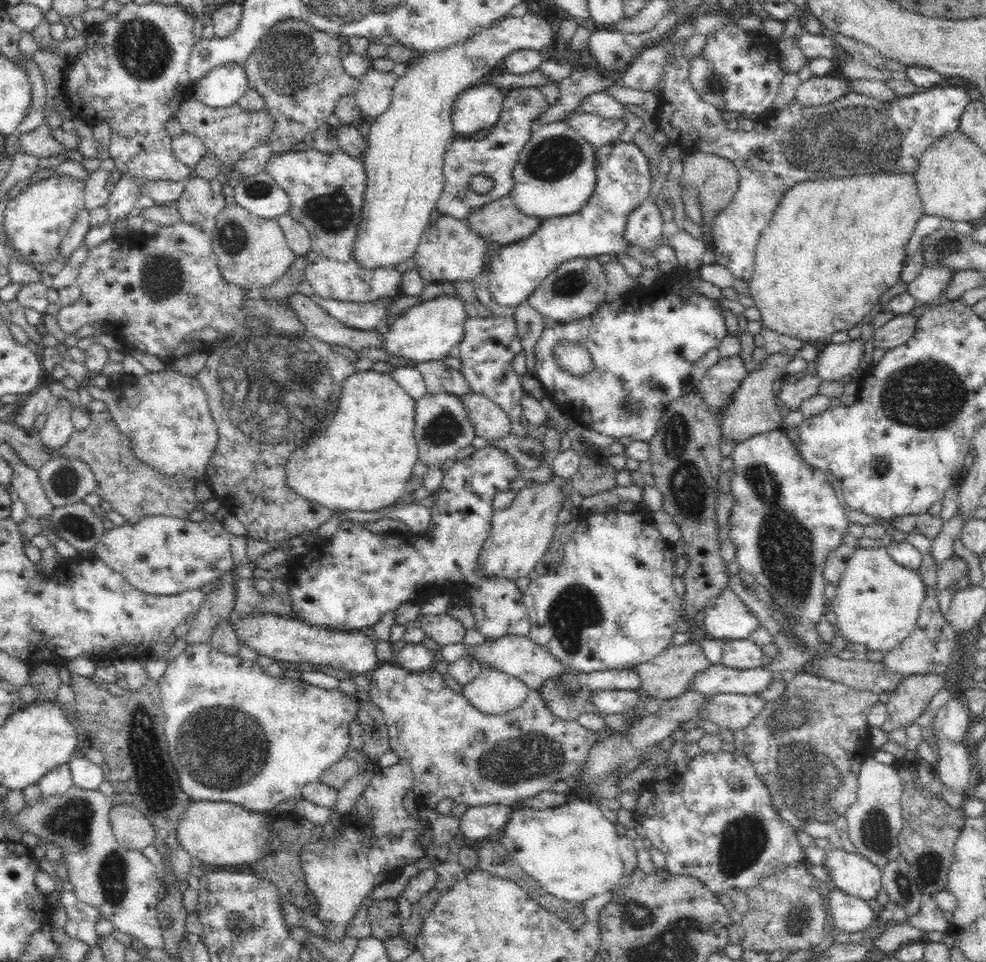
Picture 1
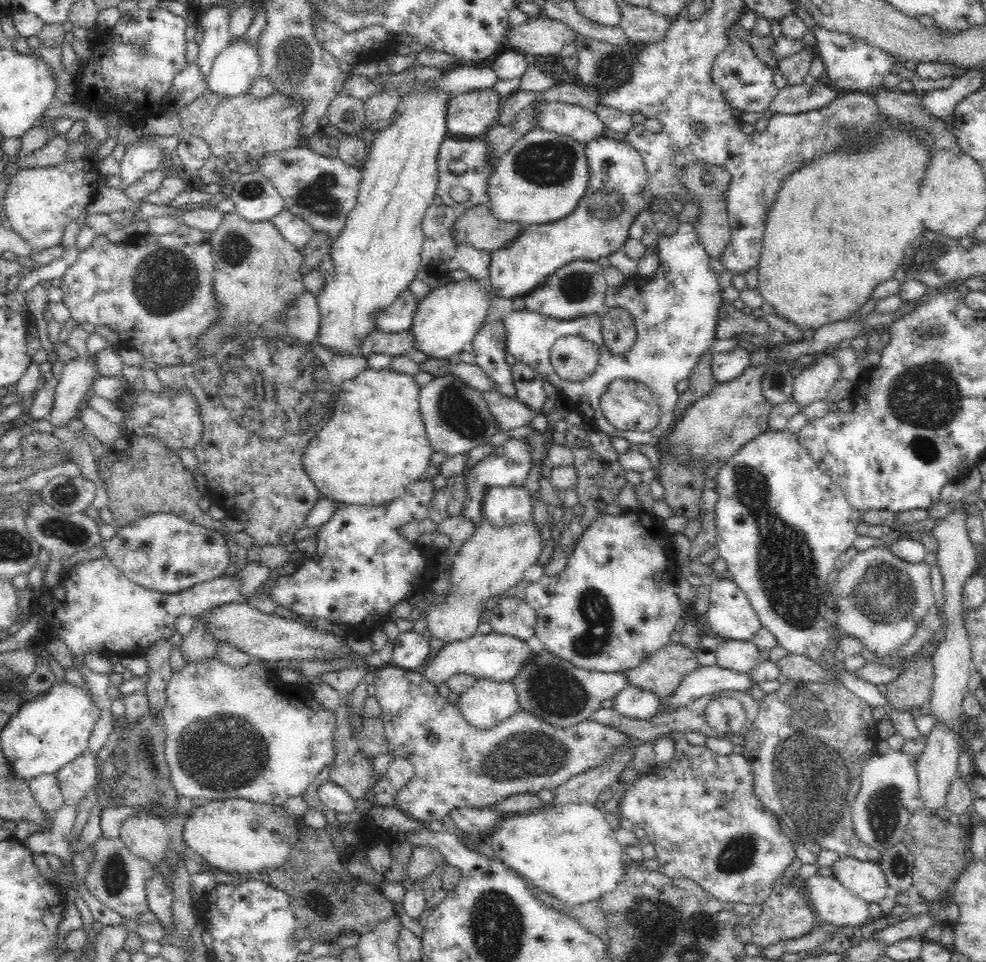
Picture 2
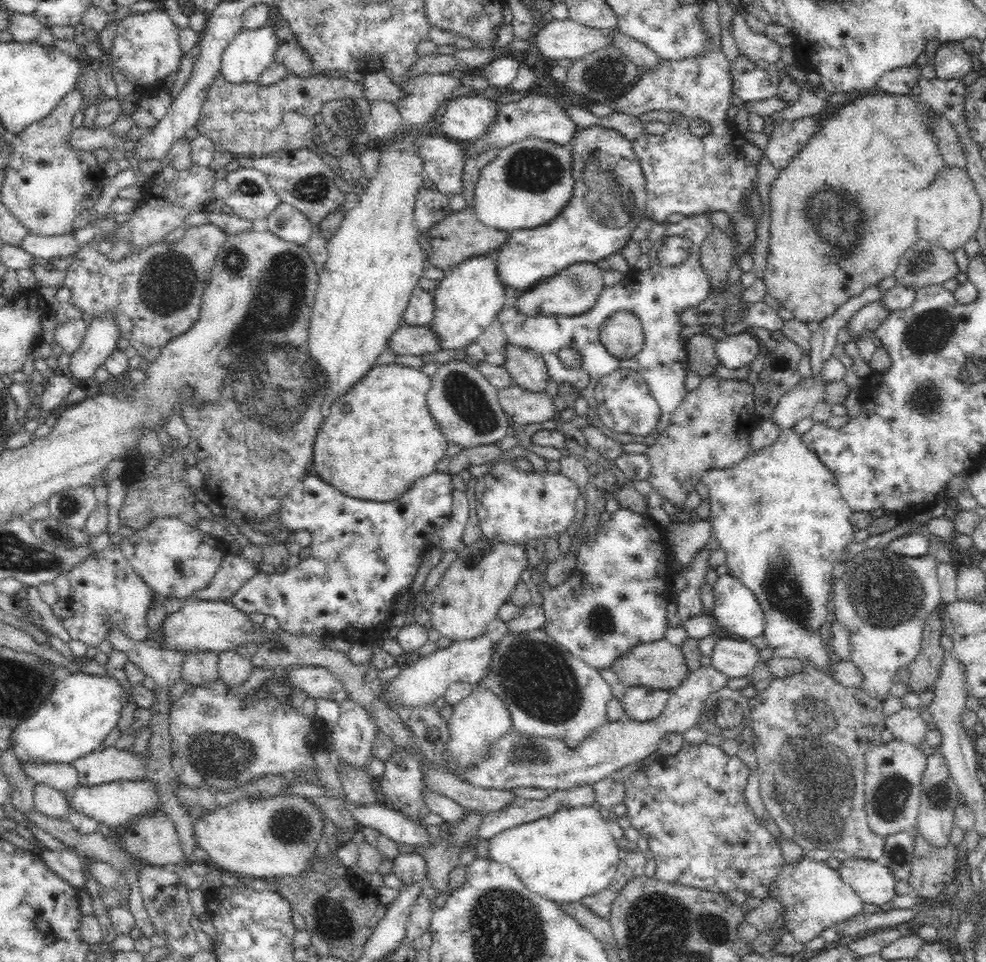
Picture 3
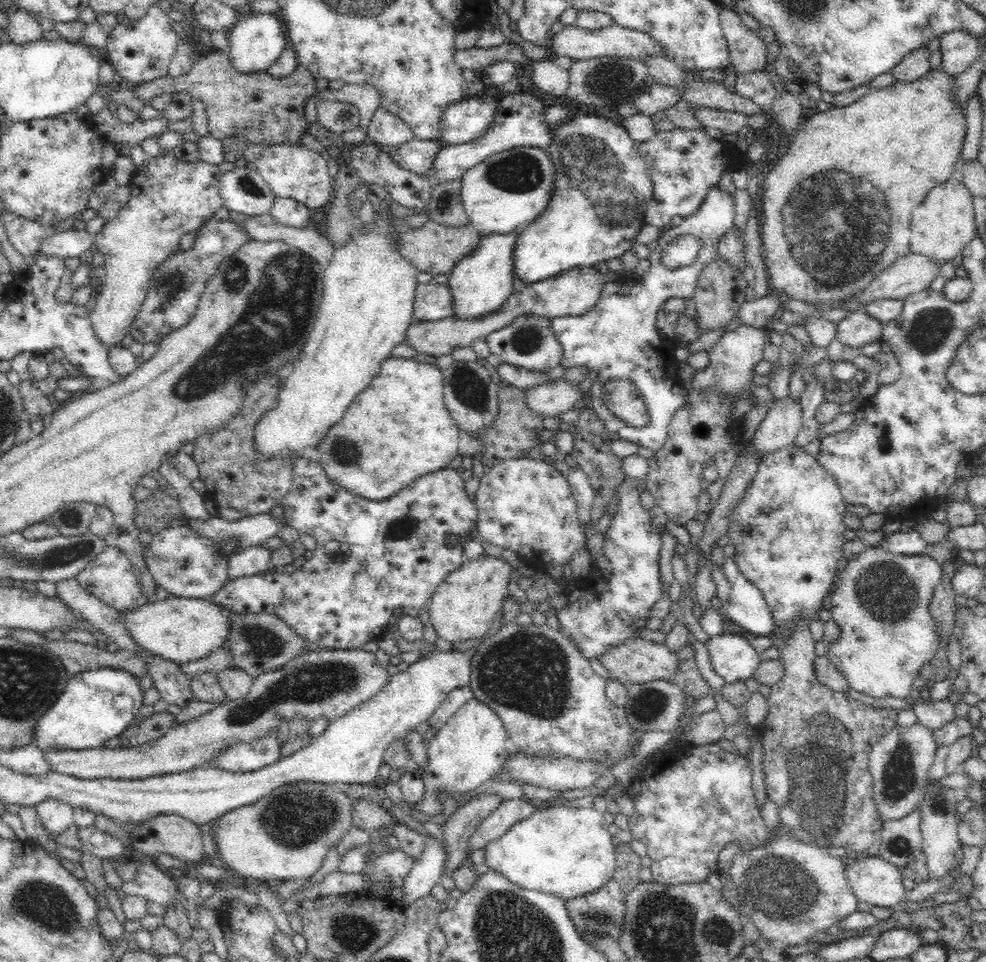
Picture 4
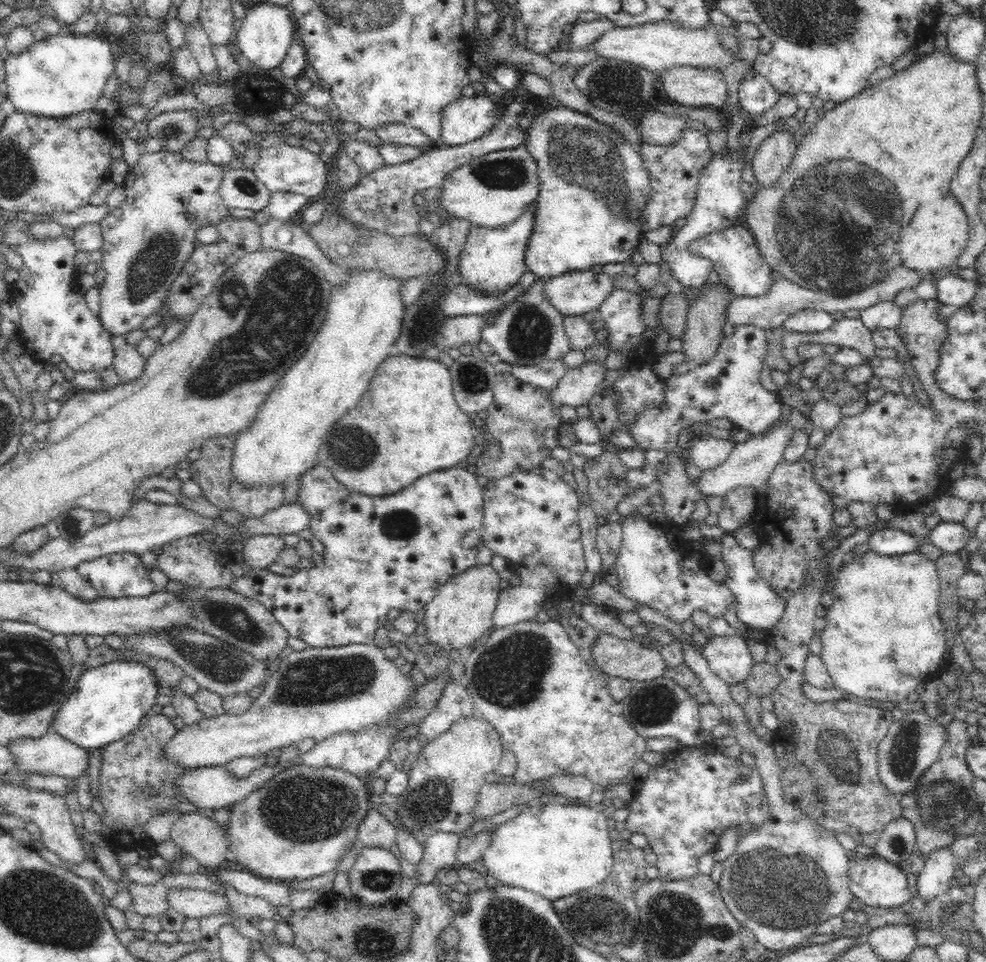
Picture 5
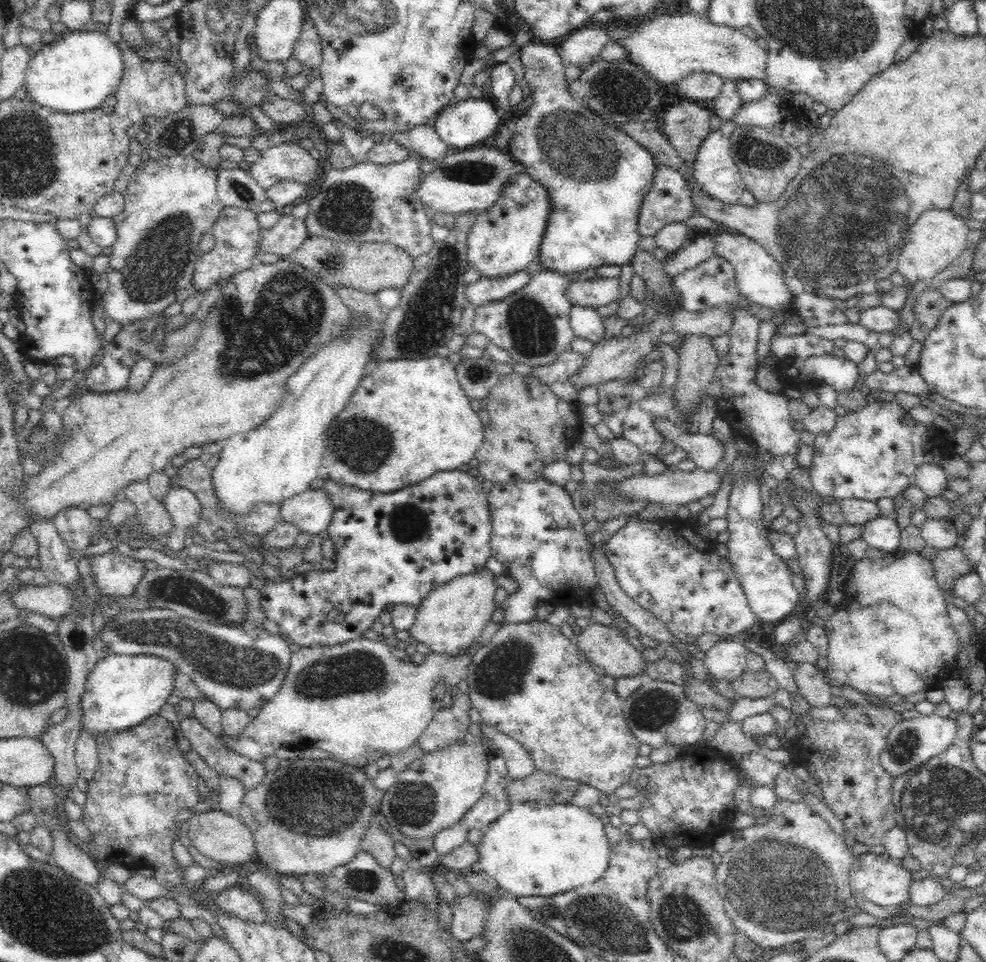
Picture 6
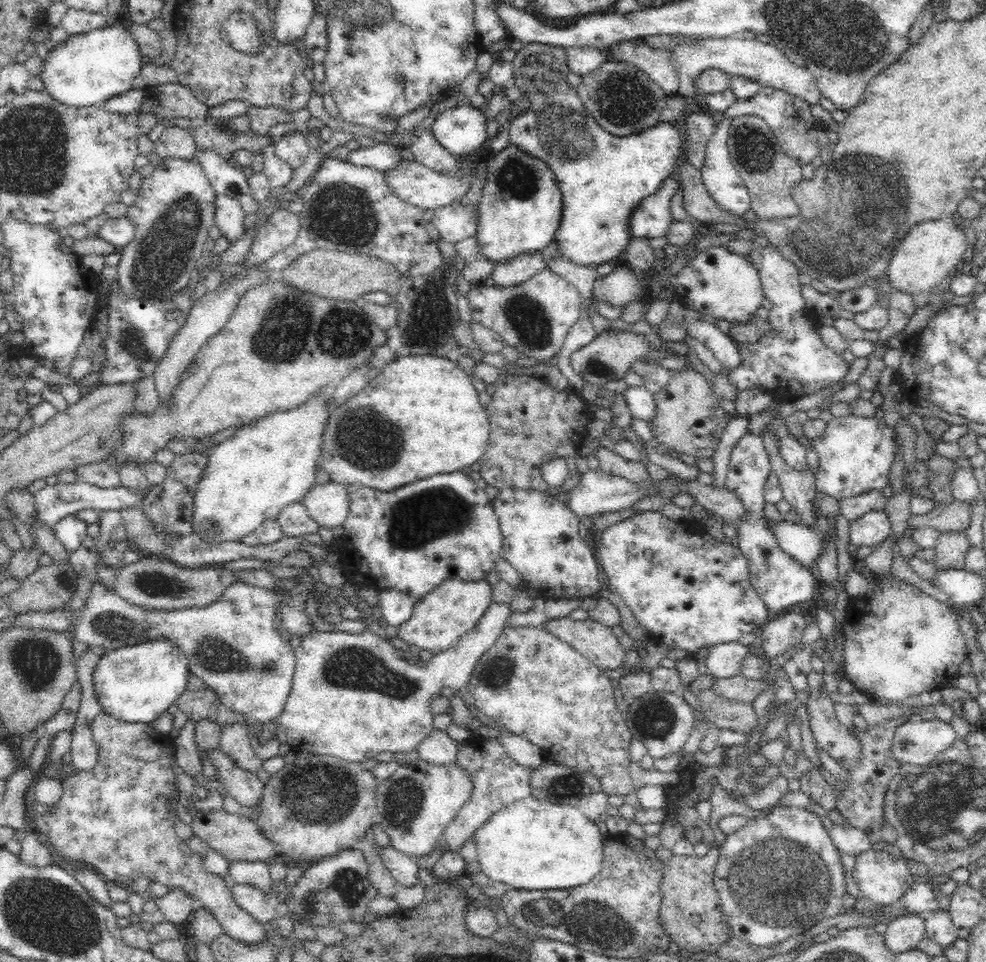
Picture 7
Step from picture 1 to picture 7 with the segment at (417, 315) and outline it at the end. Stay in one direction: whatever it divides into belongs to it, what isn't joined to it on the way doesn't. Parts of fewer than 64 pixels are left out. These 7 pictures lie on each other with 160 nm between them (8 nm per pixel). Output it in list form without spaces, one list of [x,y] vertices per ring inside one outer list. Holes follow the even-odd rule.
[[[511,143],[504,150],[494,153],[485,168],[475,234],[482,256],[500,263],[519,254],[541,252],[555,240],[562,220],[563,194],[554,171],[546,162]]]

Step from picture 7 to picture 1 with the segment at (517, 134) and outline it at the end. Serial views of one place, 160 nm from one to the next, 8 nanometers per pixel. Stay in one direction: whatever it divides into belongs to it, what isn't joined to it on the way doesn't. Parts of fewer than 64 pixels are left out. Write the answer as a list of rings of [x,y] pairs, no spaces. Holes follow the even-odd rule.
[[[632,141],[606,144],[595,152],[595,156],[595,188],[581,210],[569,216],[542,219],[540,227],[530,236],[495,247],[490,254],[491,259],[486,266],[489,271],[487,288],[503,311],[526,301],[535,288],[567,260],[627,254],[628,243],[624,238],[627,221],[650,196],[653,184],[650,164]]]

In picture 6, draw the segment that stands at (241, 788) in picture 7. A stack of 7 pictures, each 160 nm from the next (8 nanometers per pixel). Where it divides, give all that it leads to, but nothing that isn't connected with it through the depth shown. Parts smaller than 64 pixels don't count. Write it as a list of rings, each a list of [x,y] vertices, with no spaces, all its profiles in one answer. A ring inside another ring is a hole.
[[[194,715],[180,717],[179,731],[189,740],[191,748],[219,777],[236,779],[245,791],[257,787],[265,777],[264,763],[228,748],[220,737],[206,730]]]

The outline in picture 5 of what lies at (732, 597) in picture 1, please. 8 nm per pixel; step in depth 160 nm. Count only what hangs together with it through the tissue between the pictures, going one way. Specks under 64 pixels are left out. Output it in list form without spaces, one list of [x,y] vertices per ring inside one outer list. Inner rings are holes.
[[[726,530],[721,537],[722,560],[726,565],[726,584],[736,597],[736,615],[741,624],[747,625],[750,629],[772,629],[779,624],[784,612],[786,612],[787,600],[780,597],[772,585],[760,575],[760,571],[754,565],[754,550],[742,548],[736,541],[734,530]]]

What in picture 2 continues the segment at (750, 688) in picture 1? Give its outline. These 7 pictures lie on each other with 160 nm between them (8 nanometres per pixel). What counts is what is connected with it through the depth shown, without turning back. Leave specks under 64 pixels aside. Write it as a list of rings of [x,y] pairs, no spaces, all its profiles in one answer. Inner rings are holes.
[[[699,664],[696,670],[684,676],[676,692],[663,698],[662,707],[664,712],[672,712],[692,704],[702,696],[728,690],[747,691],[754,686],[758,685],[753,685],[748,673],[736,672],[716,664]]]

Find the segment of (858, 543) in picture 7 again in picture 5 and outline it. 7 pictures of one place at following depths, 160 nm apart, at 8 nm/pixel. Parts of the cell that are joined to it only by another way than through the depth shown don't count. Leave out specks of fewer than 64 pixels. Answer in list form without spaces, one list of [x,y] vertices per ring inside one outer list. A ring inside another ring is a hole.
[[[888,526],[874,529],[867,542],[870,551],[880,555],[901,555],[917,551],[918,545],[922,543],[915,535]]]

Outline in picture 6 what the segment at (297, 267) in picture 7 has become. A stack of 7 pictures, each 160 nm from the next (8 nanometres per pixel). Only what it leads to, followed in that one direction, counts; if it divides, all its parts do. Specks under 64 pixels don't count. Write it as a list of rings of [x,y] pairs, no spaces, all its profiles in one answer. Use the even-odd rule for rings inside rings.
[[[308,235],[300,248],[289,254],[288,259],[314,272],[332,288],[352,287],[370,294],[381,288],[398,289],[404,286],[413,268],[412,257],[388,243],[366,243],[359,246],[352,242],[334,242],[318,235]]]

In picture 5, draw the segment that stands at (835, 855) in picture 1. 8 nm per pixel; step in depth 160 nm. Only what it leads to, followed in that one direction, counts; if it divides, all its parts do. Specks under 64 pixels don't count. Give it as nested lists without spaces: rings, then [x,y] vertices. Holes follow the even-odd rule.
[[[876,854],[857,856],[849,859],[848,876],[849,889],[855,896],[855,901],[866,905],[877,906],[881,911],[894,909],[907,903],[913,896],[914,890],[908,886],[905,873],[897,863],[890,862]]]

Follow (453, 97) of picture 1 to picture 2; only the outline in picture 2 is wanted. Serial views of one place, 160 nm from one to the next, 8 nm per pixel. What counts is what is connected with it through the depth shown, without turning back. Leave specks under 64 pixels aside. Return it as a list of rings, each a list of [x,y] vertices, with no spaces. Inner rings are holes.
[[[538,16],[528,18],[525,24],[509,29],[506,34],[506,42],[508,42],[510,48],[516,48],[519,52],[524,52],[524,54],[534,58],[536,56],[558,55],[564,45],[568,43],[575,44],[578,36],[572,26],[546,16]],[[424,91],[424,94],[402,94],[400,116],[389,127],[379,126],[375,138],[367,150],[367,161],[363,171],[357,196],[356,207],[350,212],[346,225],[340,234],[331,240],[332,276],[324,280],[318,303],[318,332],[316,339],[322,347],[339,356],[362,355],[363,338],[378,331],[375,316],[391,307],[403,290],[409,288],[416,279],[421,264],[421,250],[424,235],[422,222],[426,208],[430,206],[438,184],[437,157],[440,144],[446,139],[448,100],[452,96],[440,91]]]

